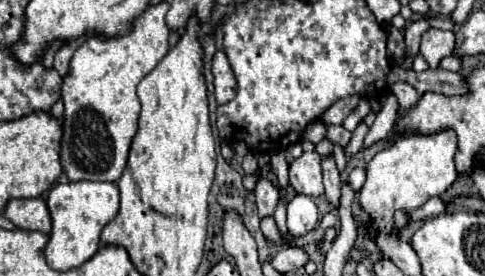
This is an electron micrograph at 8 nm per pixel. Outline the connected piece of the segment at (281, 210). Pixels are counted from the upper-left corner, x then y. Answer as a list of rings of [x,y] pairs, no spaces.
[[[280,201],[273,214],[273,218],[276,222],[276,224],[279,224],[279,228],[281,228],[281,232],[283,234],[285,234],[287,232],[287,226],[286,226],[287,204],[288,204],[288,202]]]

